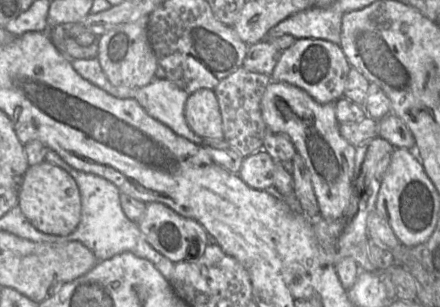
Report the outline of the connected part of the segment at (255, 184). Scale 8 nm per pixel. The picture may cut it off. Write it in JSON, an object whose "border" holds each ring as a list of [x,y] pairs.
{"border":[[[260,150],[243,158],[238,175],[253,189],[270,190],[273,187],[275,164],[265,150]]]}

